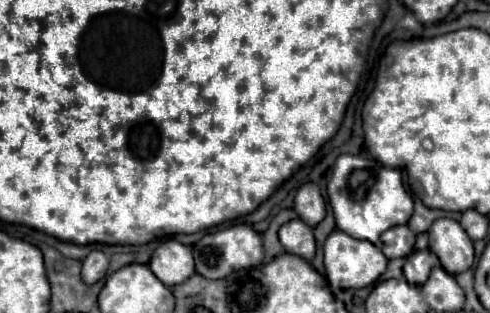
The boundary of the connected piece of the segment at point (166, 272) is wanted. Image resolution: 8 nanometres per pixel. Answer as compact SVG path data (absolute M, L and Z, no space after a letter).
M169 239L155 249L149 267L163 285L179 285L195 273L191 247L179 243L177 239Z

